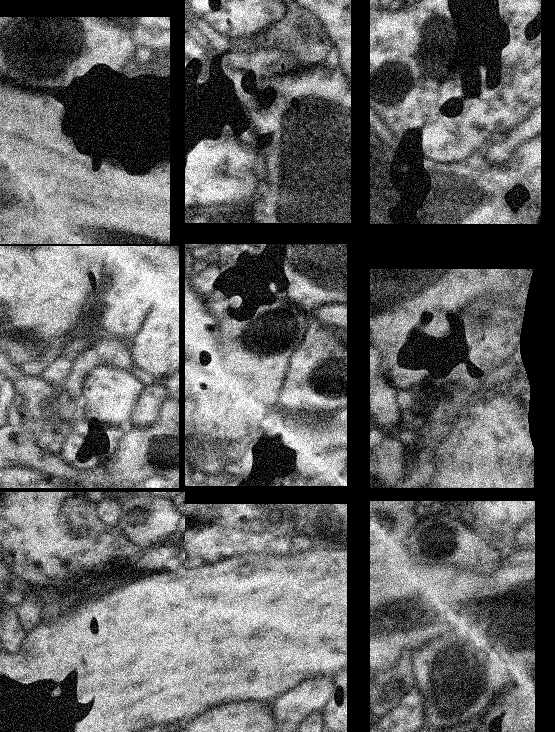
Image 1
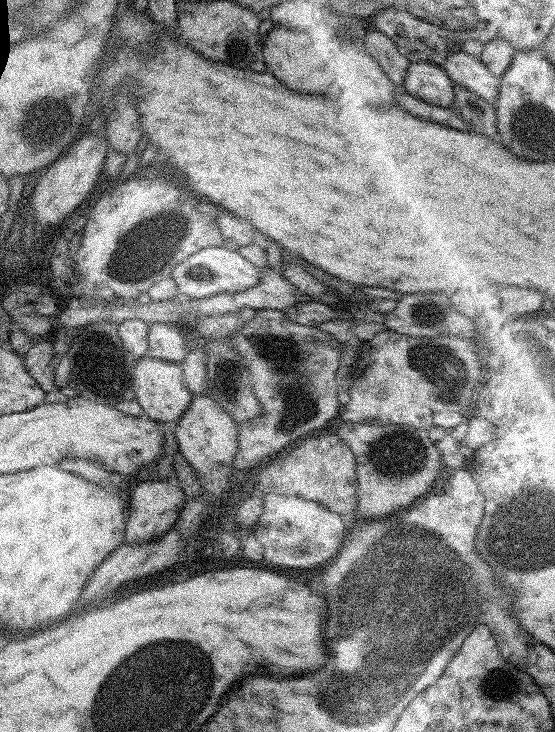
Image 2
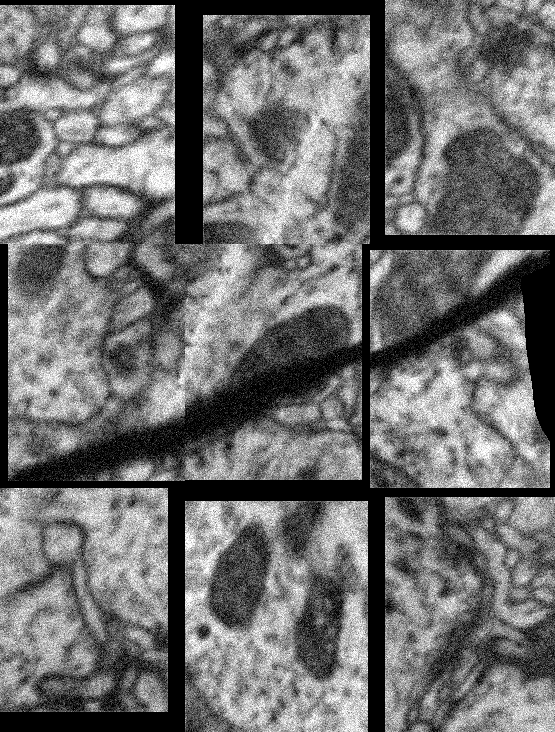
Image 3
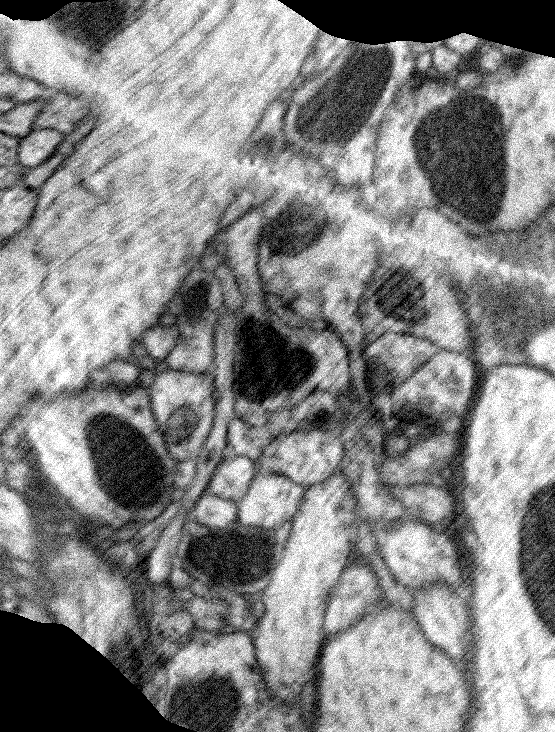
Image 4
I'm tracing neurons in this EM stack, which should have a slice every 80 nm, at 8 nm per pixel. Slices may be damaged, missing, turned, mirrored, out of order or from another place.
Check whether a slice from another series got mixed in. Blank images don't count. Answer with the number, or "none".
3

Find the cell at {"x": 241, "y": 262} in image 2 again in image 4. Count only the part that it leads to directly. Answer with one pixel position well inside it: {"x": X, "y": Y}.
{"x": 183, "y": 404}

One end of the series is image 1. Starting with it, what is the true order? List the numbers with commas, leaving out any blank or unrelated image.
1, 2, 4

